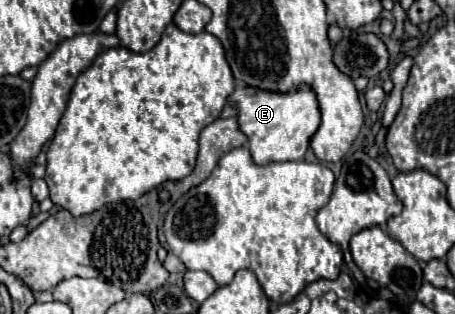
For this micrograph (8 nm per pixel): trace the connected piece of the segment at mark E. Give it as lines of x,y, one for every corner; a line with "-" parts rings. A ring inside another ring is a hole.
299,84
287,94
259,90
253,86
237,86
235,92
229,96
229,102
233,102
239,108
237,122
241,132
249,138
249,150
257,164
303,160
305,152
311,146
315,130
319,130
319,102
315,92
307,84

